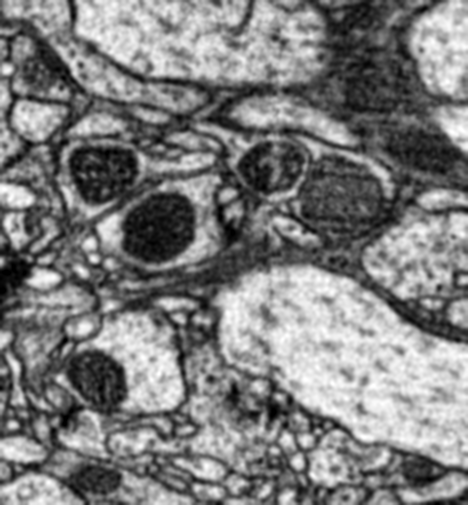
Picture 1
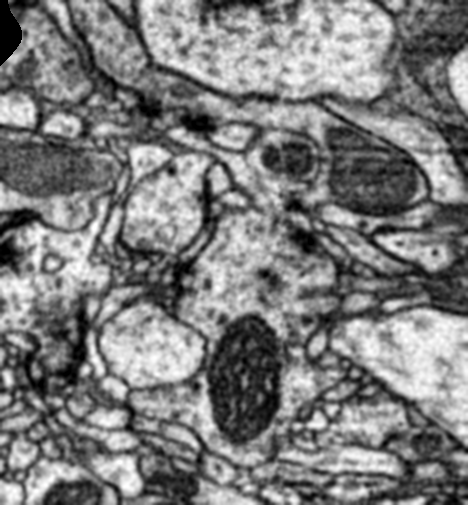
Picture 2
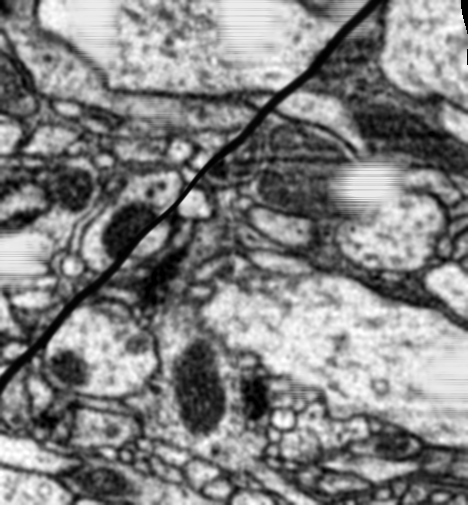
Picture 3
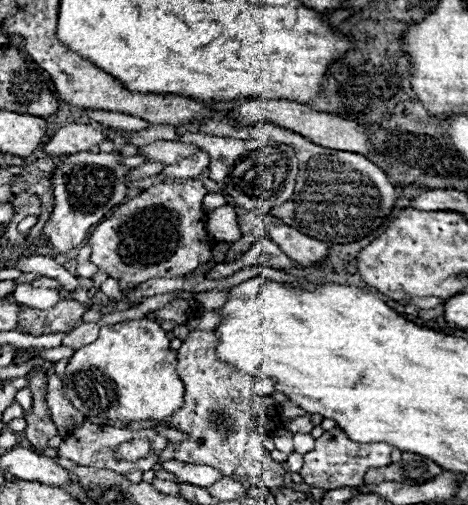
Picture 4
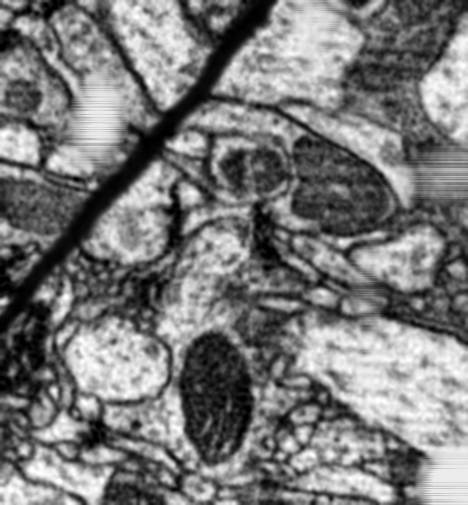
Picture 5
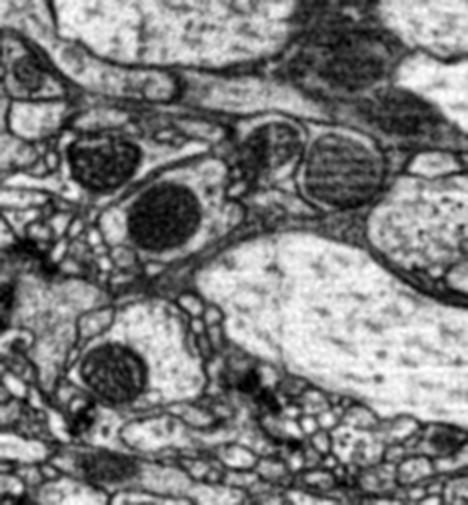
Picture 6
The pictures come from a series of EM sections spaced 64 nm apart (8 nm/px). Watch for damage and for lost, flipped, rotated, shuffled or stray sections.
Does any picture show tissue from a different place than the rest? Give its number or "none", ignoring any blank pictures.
none

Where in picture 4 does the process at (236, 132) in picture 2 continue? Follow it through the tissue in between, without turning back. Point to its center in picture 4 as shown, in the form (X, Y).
(193, 166)

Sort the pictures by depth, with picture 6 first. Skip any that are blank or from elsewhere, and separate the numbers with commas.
6, 1, 4, 3, 5, 2

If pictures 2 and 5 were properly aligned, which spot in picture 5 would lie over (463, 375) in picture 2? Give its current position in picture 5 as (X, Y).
(438, 397)

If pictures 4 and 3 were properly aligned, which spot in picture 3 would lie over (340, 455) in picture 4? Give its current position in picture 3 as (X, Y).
(320, 431)

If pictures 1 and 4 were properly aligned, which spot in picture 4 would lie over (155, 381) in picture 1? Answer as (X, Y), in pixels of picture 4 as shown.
(151, 389)

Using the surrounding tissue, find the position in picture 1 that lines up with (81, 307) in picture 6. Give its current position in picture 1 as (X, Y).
(70, 310)

